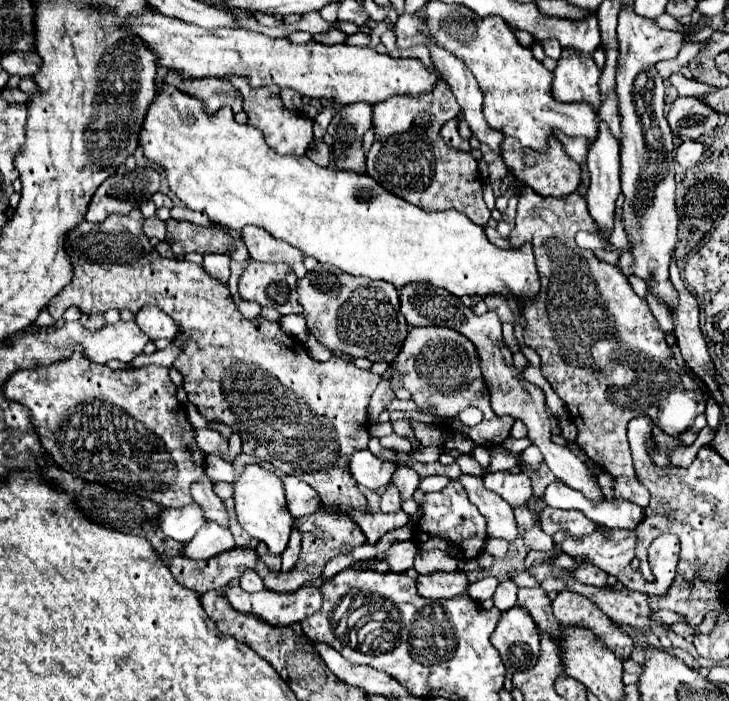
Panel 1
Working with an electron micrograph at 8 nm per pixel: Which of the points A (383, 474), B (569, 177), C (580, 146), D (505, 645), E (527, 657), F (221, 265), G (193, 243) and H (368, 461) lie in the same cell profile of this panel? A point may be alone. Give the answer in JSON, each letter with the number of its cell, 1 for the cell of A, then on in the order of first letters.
{"A":1,"B":2,"C":3,"D":4,"E":4,"F":5,"G":6,"H":1}

